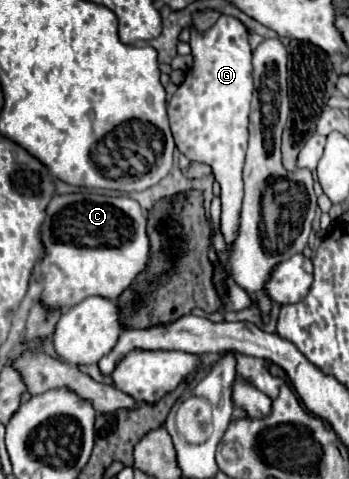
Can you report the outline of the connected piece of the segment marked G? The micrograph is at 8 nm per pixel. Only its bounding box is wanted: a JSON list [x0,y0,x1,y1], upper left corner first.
[168,16,254,246]

